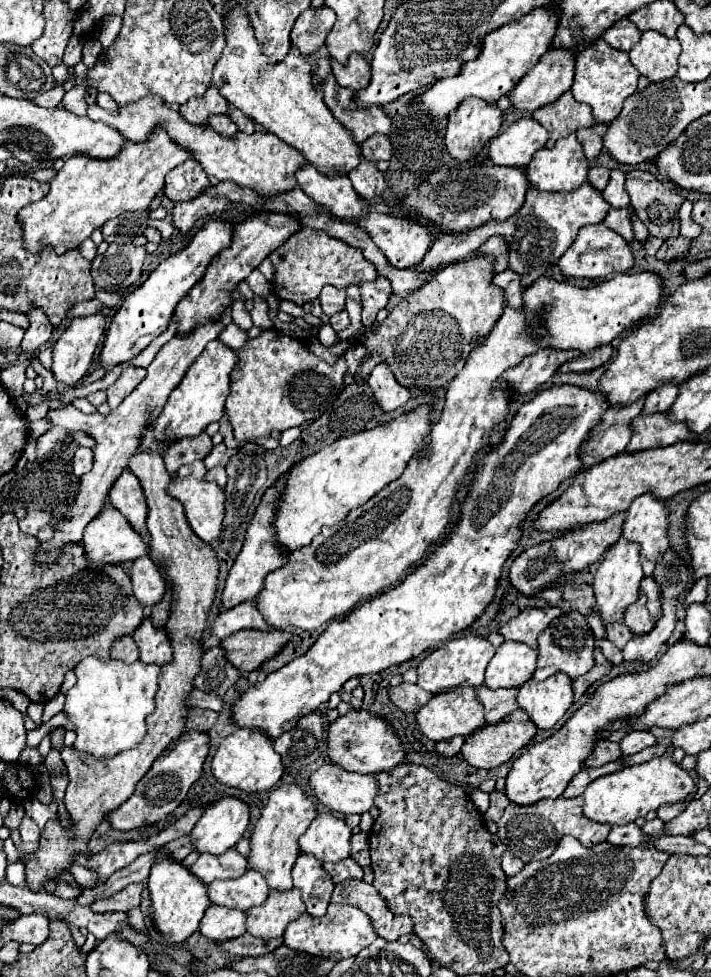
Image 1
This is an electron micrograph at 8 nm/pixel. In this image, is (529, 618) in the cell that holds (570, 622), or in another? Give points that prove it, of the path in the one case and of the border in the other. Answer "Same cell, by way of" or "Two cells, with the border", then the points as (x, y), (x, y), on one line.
Two cells, with the border (537, 650), (540, 633), (543, 633), (544, 629), (547, 629), (552, 621), (561, 617), (565, 612)

